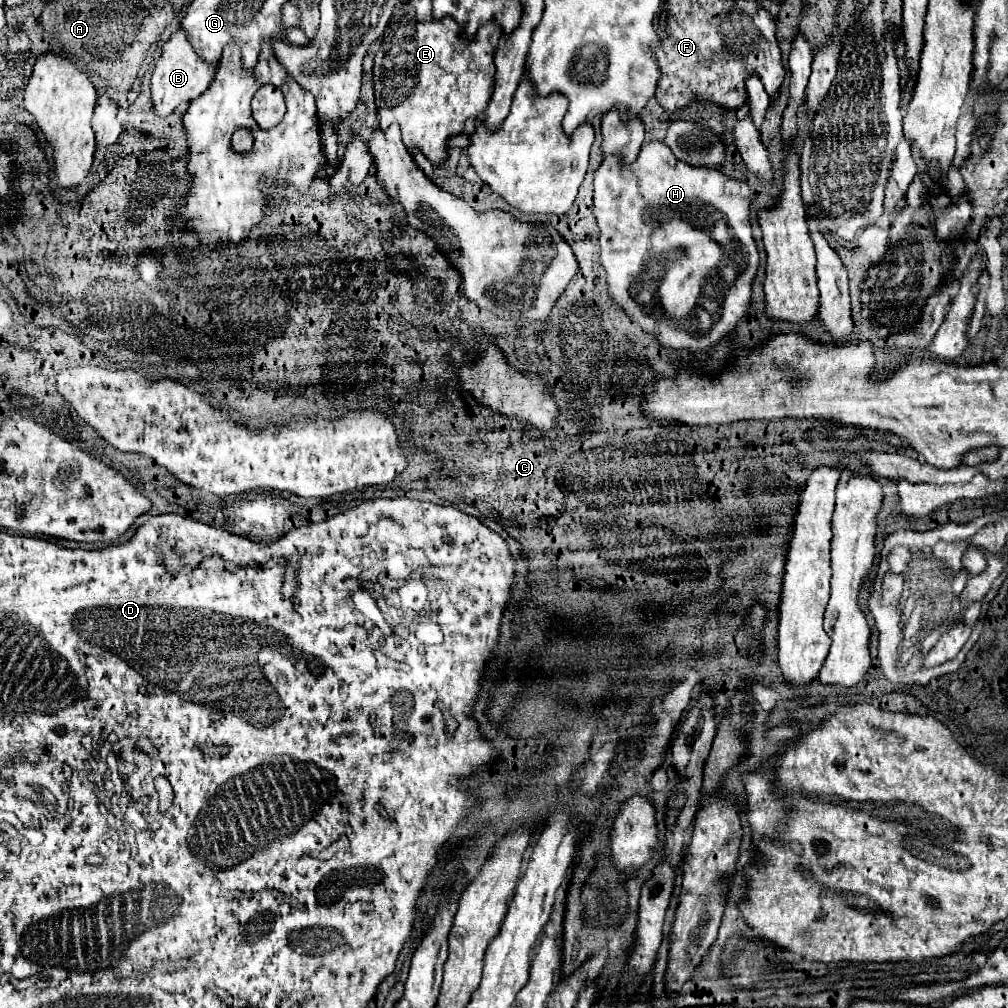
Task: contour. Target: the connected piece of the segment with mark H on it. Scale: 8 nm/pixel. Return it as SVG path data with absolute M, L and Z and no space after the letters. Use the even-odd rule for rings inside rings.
M647 142L643 144L639 156L635 162L625 164L619 156L605 156L603 164L595 172L595 206L593 214L597 218L597 224L601 228L601 264L607 272L607 282L609 282L609 294L613 296L615 302L619 302L629 316L633 316L645 332L651 332L657 336L657 340L667 346L667 348L685 348L691 352L707 350L709 346L717 344L723 336L727 336L739 322L739 318L745 316L749 302L751 302L751 284L755 278L755 270L759 264L759 254L753 238L753 230L749 224L749 204L751 204L751 192L745 182L727 178L719 170L703 168L703 166L691 166L683 160L677 160L671 148L663 142ZM715 270L715 284L707 284L709 272Z

